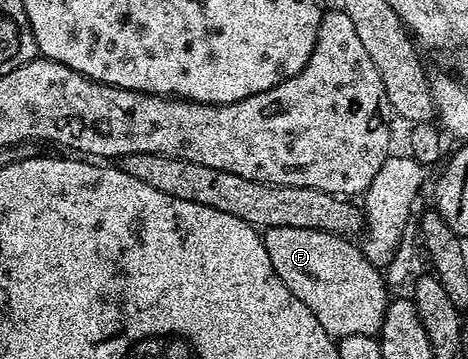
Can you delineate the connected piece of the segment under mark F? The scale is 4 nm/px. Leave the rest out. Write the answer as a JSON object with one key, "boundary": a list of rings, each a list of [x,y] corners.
{"boundary":[[[270,227],[263,232],[266,253],[270,253],[270,265],[274,265],[274,273],[282,277],[282,285],[318,317],[318,325],[326,329],[326,333],[339,341],[342,337],[354,337],[355,334],[376,335],[384,323],[386,309],[390,302],[388,287],[384,284],[381,268],[364,256],[364,252],[351,238],[326,233],[318,229],[294,229],[293,227]]]}

